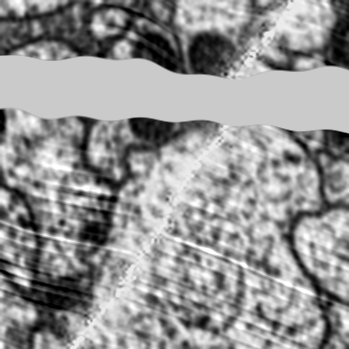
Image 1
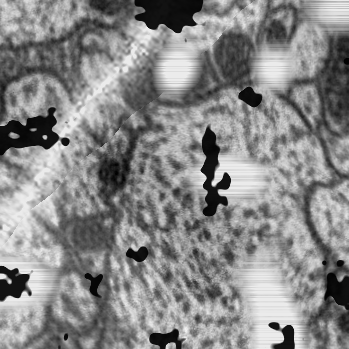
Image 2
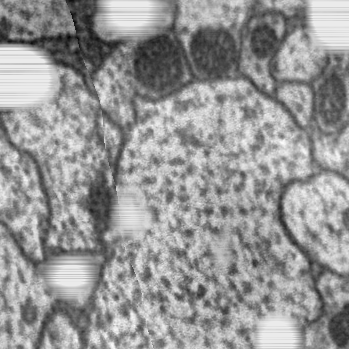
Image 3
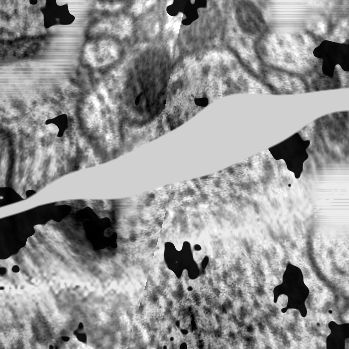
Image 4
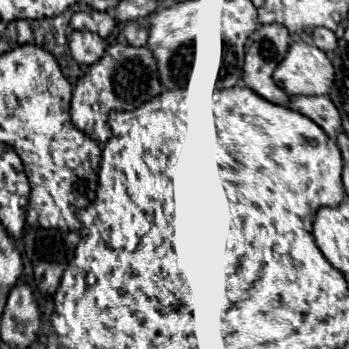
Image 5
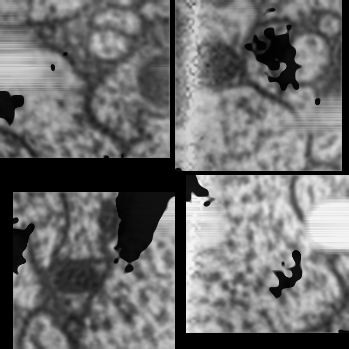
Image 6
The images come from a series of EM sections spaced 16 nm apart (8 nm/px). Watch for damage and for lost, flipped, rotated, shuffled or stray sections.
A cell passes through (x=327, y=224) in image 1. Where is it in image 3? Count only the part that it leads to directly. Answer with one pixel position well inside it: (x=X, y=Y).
(x=326, y=216)

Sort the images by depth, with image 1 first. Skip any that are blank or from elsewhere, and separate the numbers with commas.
1, 5, 2, 6, 4, 3

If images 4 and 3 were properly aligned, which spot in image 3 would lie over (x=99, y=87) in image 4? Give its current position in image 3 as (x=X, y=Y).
(x=109, y=62)

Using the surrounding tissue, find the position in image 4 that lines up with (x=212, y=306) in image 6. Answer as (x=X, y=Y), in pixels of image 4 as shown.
(x=224, y=339)

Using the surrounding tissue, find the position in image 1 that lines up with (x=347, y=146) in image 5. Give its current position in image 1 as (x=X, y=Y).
(x=326, y=163)

